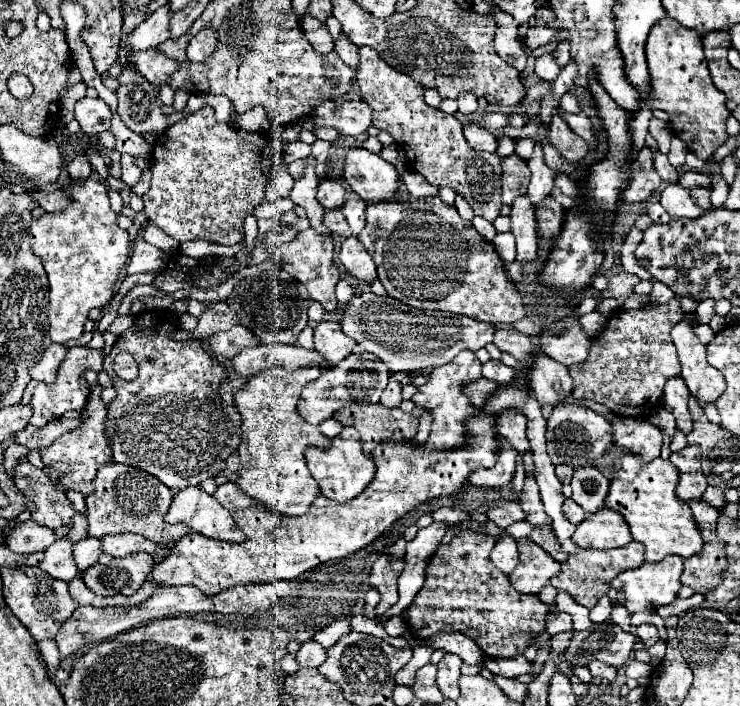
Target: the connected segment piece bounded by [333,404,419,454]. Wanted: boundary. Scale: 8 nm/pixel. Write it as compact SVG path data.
M355 404L341 408L333 416L343 426L355 426L361 436L365 454L371 454L375 444L387 438L413 440L419 428L419 418L401 408L383 408L383 404Z

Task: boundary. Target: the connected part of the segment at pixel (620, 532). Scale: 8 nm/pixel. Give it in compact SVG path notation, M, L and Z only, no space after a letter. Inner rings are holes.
M601 508L595 514L589 514L575 530L573 542L581 548L619 548L631 542L631 534L623 516L611 508Z

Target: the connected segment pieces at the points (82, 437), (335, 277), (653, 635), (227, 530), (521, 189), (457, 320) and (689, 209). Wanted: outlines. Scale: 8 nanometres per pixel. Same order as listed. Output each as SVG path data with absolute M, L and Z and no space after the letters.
M97 382L97 384L87 384L89 388L89 396L87 396L87 406L83 410L83 420L81 424L71 430L71 432L65 432L63 436L59 436L51 446L43 448L39 454L41 454L41 460L45 464L45 472L47 476L61 484L63 490L79 490L81 494L89 496L93 492L93 478L97 474L97 468L105 462L111 462L111 448L107 444L107 438L105 438L105 418L107 418L107 404L101 400L101 392L103 392L103 386Z
M307 228L305 232L299 232L293 242L279 246L279 256L283 258L283 270L287 270L295 280L299 280L307 290L311 300L319 300L325 310L335 310L335 286L339 282L339 270L333 264L333 236L317 234L313 228Z
M641 624L641 626L637 626L635 634L637 634L637 638L639 638L639 640L641 640L641 642L643 642L647 648L659 640L657 628L655 628L653 624Z
M189 486L173 496L171 508L165 514L169 524L185 522L189 530L199 532L213 540L243 542L243 532L233 522L227 508L223 508L215 496L207 494L203 488Z
M511 154L501 158L501 186L503 186L503 194L501 200L503 204L511 204L517 196L527 194L527 184L531 178L531 170L527 166L527 160L521 158L519 154Z
M351 298L343 306L339 314L339 326L365 352L373 352L377 358L381 358L391 372L429 372L431 368L449 362L465 348L477 352L493 340L495 332L491 324L479 322L475 318L455 316L451 312L423 312L405 306L399 300L397 306L391 306L383 302L365 302L359 298Z
M669 184L661 192L661 206L671 214L671 218L699 218L703 214L691 200L689 192L679 184Z

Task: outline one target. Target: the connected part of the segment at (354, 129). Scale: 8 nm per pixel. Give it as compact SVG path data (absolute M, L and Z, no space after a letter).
M323 100L311 118L315 128L335 128L341 134L359 136L371 126L371 108L365 100Z

